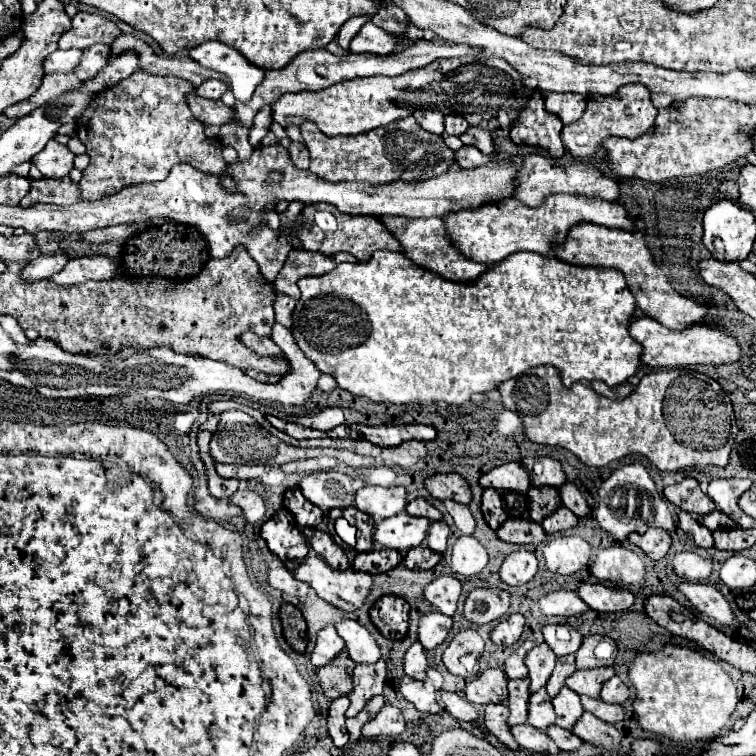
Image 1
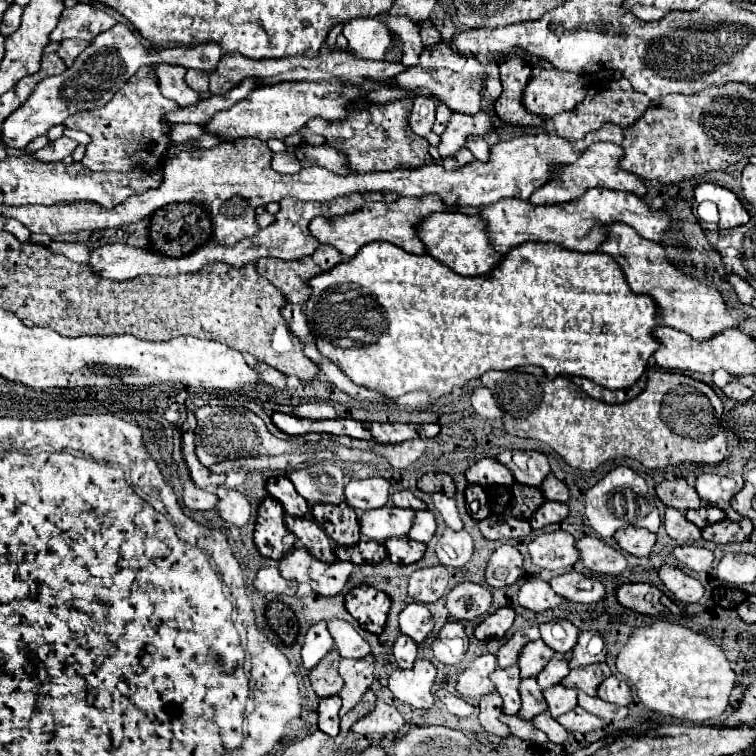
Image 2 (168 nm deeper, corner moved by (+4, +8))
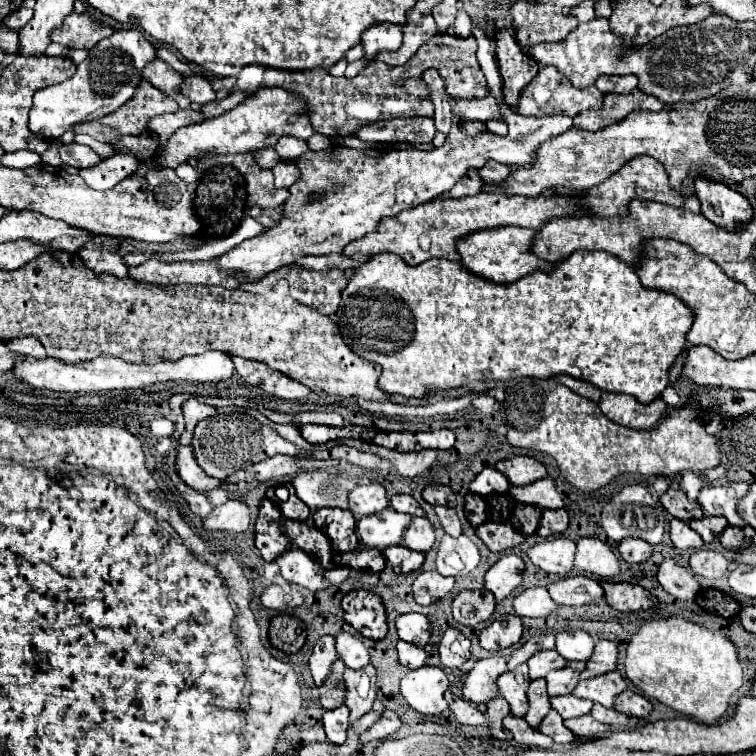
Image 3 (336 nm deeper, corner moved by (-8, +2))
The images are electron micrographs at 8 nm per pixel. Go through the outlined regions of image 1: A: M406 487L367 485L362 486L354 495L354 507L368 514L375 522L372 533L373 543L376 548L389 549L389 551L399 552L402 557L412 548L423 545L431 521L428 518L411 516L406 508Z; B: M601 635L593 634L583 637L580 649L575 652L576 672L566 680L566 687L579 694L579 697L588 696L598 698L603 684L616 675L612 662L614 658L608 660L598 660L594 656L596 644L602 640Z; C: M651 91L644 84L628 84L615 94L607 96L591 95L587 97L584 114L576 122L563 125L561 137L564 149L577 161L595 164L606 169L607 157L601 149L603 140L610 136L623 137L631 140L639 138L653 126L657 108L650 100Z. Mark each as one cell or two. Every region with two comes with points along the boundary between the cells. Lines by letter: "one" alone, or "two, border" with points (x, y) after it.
A: two, border (404, 511), (402, 510), (396, 515), (380, 519), (375, 523)
B: two, border (611, 665), (594, 667), (577, 670)
C: one

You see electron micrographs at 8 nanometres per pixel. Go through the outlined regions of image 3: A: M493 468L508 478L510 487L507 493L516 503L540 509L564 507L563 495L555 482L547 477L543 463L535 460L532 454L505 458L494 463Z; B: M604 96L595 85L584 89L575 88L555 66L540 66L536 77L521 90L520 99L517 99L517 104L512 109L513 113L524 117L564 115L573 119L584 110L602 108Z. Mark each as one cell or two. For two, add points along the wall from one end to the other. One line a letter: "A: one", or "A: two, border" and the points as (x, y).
A: two, border (546, 477), (536, 479), (524, 485), (510, 485)
B: one

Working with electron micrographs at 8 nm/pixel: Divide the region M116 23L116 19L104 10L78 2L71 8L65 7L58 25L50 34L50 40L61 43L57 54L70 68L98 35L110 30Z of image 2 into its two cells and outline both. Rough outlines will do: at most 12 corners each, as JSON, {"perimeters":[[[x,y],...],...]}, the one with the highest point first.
{"perimeters":[[[65,7],[50,40],[91,43],[116,23],[104,10]],[[66,39],[57,54],[70,68],[90,42]]]}

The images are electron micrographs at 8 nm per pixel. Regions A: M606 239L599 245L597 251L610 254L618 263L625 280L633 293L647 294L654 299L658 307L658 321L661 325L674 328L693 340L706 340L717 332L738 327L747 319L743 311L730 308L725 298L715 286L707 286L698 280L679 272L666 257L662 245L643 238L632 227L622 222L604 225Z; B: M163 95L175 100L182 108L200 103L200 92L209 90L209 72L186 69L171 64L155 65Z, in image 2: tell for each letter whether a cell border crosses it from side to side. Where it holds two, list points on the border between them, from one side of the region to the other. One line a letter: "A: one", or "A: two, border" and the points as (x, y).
A: one
B: two, border (187, 69), (184, 77), (185, 81), (199, 92)

